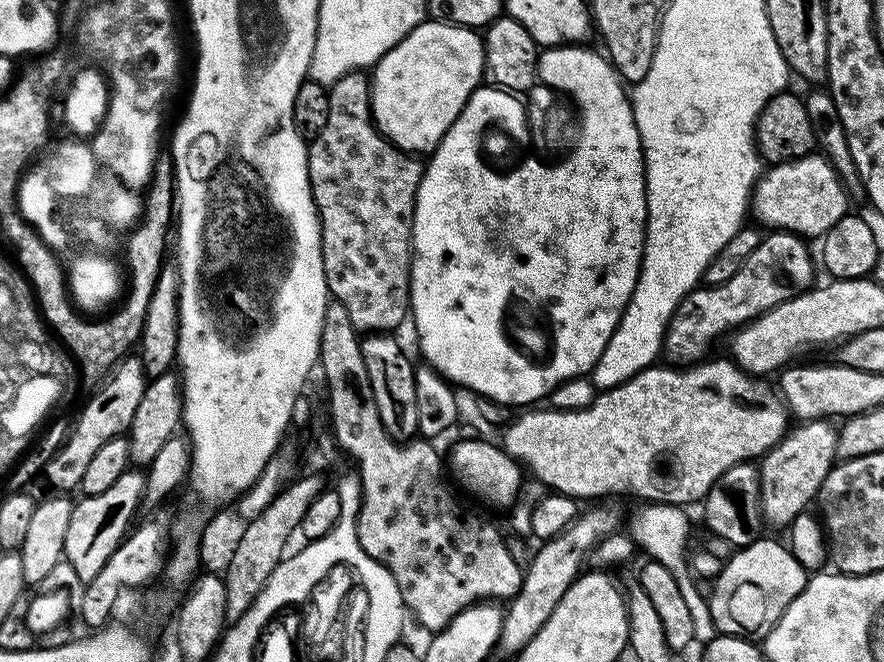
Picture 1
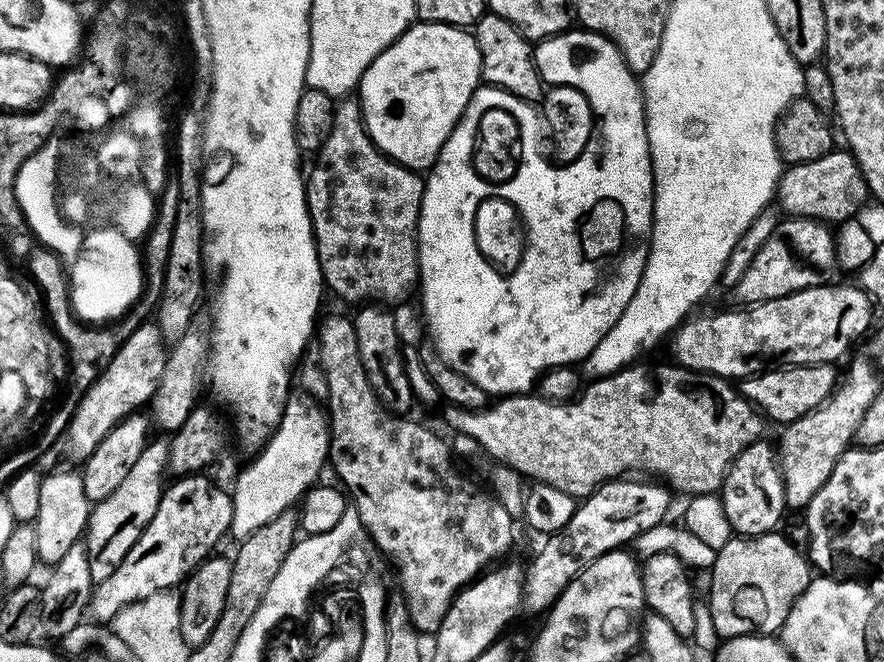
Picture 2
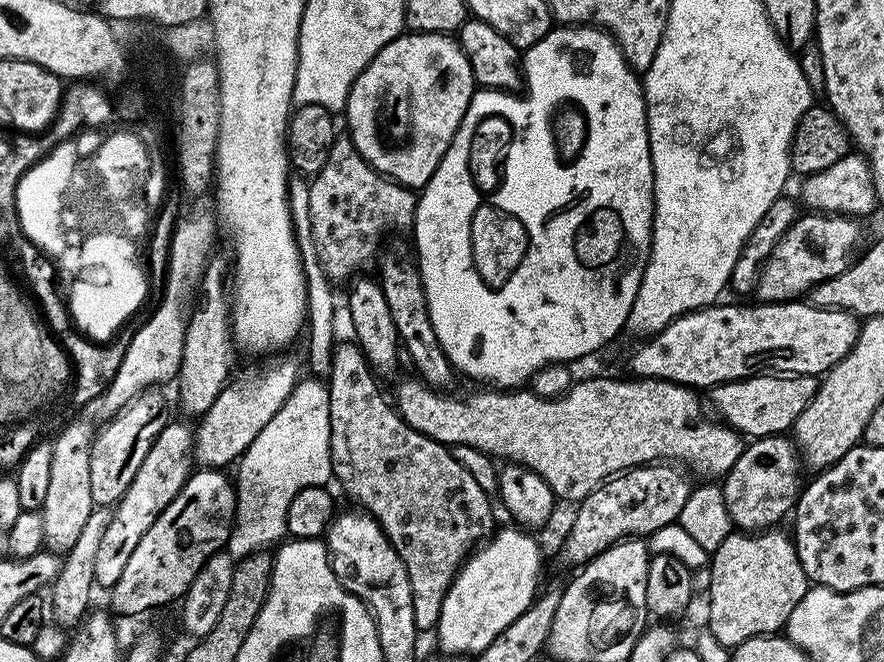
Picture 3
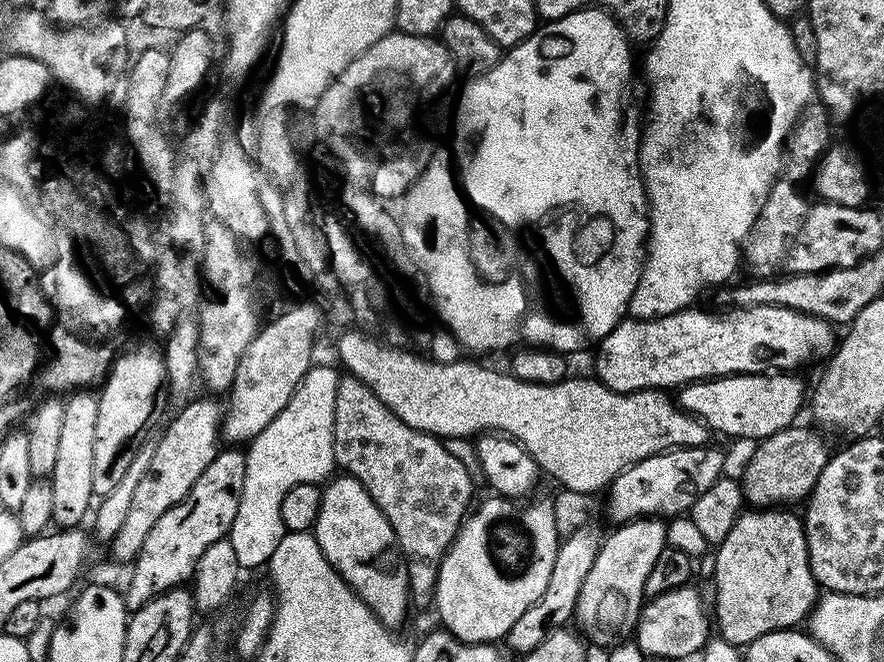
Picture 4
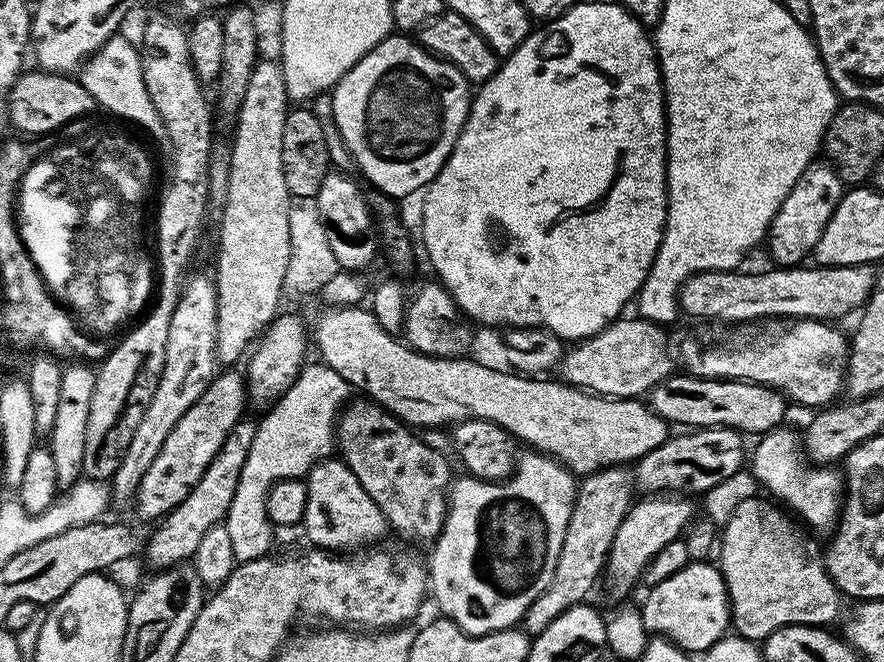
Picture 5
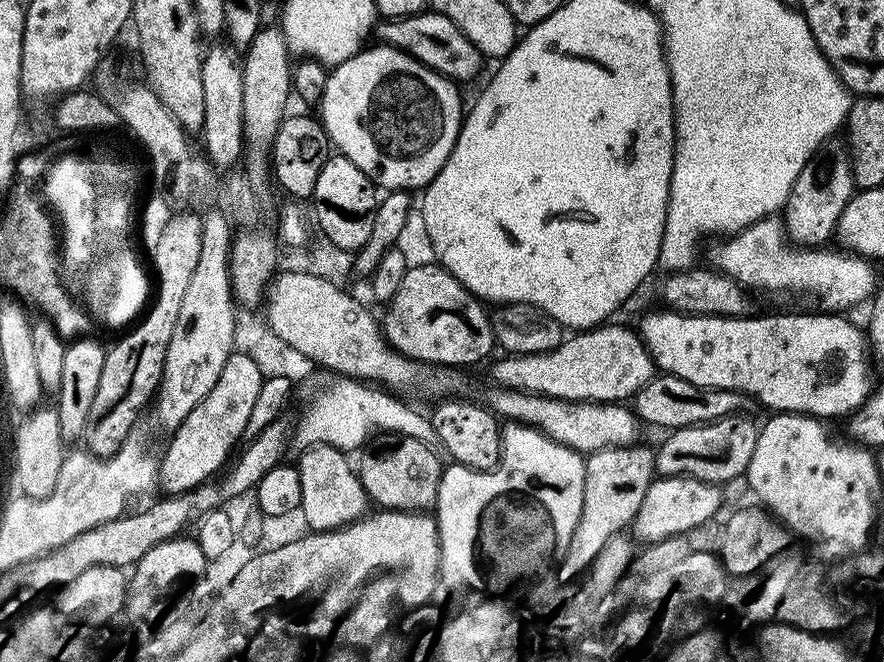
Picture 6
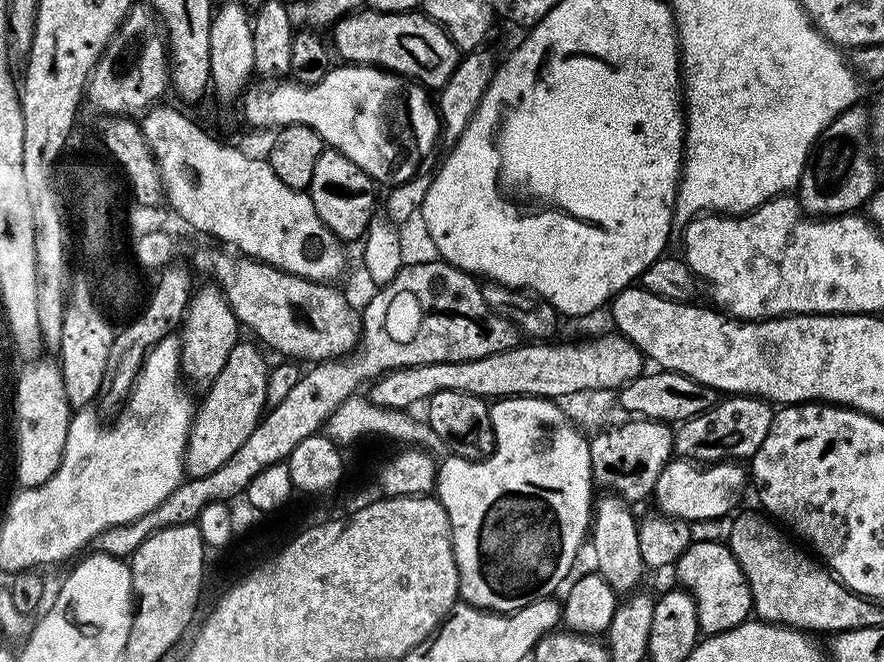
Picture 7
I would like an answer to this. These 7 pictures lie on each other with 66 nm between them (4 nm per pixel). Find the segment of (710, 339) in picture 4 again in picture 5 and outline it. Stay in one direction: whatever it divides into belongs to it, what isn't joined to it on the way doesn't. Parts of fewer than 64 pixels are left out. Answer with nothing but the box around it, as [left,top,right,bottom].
[558,316,675,399]

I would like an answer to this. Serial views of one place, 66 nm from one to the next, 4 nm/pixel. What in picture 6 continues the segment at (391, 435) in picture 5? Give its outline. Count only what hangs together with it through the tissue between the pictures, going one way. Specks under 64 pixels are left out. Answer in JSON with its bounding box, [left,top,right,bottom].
[358,437,442,512]

